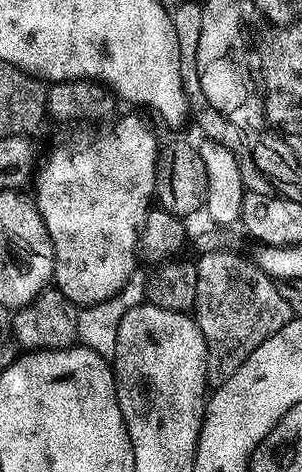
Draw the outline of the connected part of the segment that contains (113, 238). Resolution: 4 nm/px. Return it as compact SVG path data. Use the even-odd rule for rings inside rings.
M123 118L115 126L112 134L107 134L104 138L96 140L92 146L87 146L84 150L75 150L70 154L67 150L55 150L51 154L51 159L47 163L42 163L41 169L37 174L37 181L34 183L35 194L33 201L39 207L39 215L45 220L45 228L51 237L53 252L55 253L55 277L53 279L54 289L60 290L70 302L77 307L92 306L101 300L109 300L127 282L132 281L137 263L138 231L145 220L148 210L152 209L153 199L155 198L155 165L159 163L159 152L161 142L155 139L155 134L139 118Z

